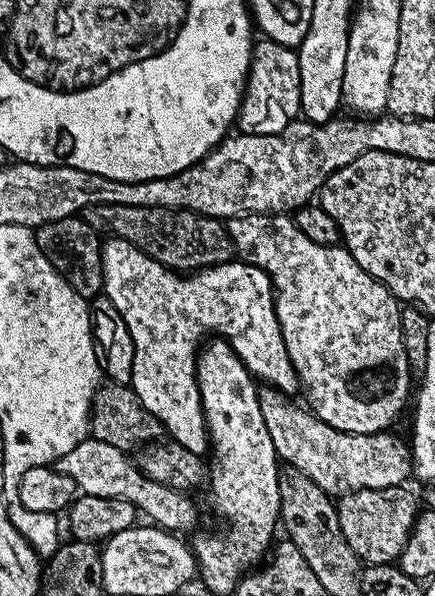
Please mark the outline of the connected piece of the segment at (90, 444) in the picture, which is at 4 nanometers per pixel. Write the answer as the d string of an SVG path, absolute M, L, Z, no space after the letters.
M87 439L81 441L76 447L72 447L72 451L68 451L68 455L58 458L56 468L59 473L68 475L68 479L72 479L75 490L82 495L100 495L108 499L124 499L128 503L134 505L135 510L139 514L147 513L149 520L153 522L159 529L167 531L182 531L178 529L190 529L198 521L198 509L194 506L193 496L187 495L181 489L173 489L164 483L156 483L156 479L148 479L148 475L144 475L138 470L137 464L128 458L127 450L112 447L112 443L104 443L103 441L95 441Z

